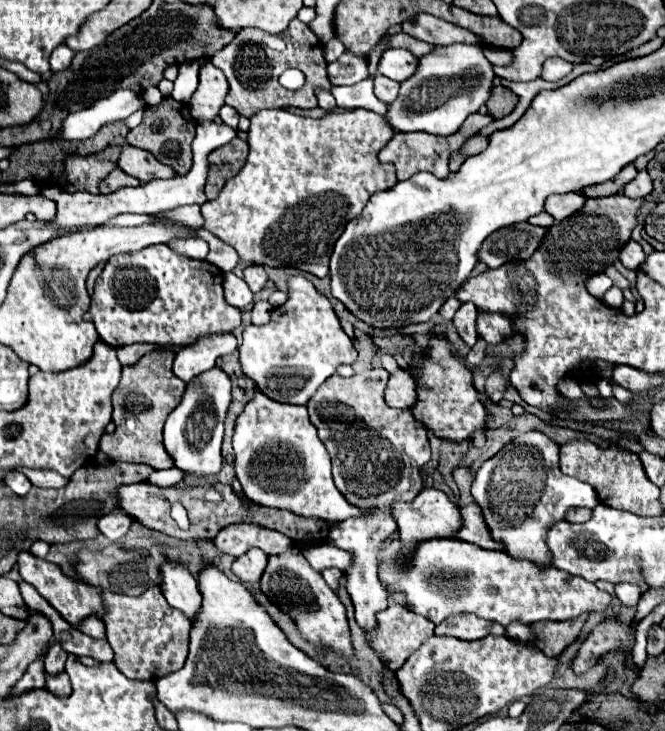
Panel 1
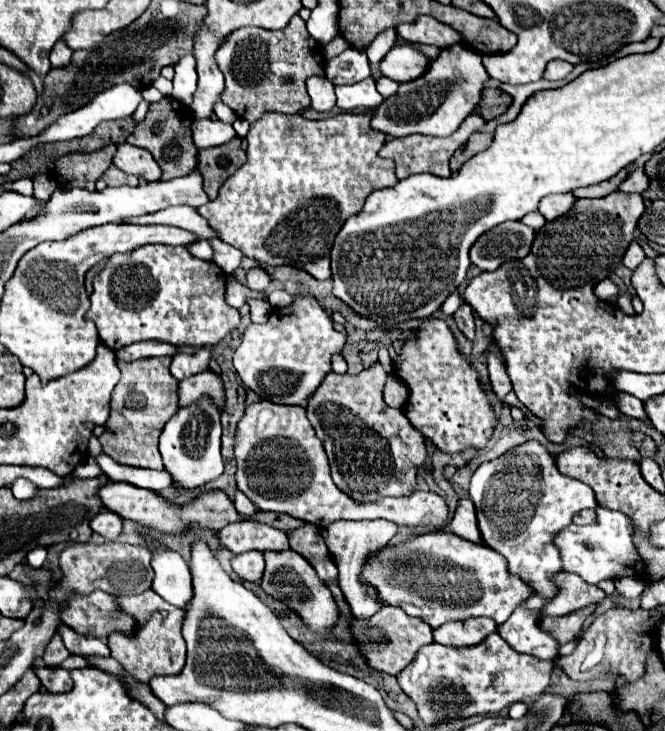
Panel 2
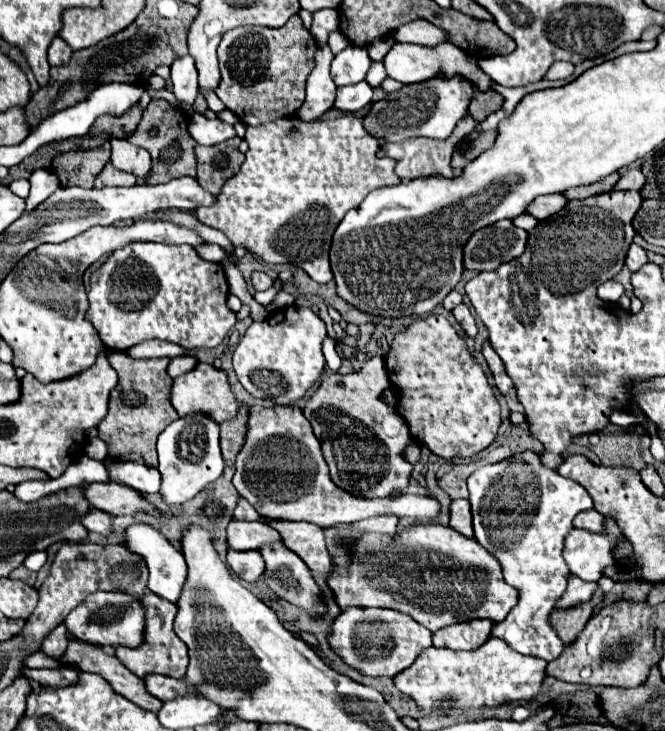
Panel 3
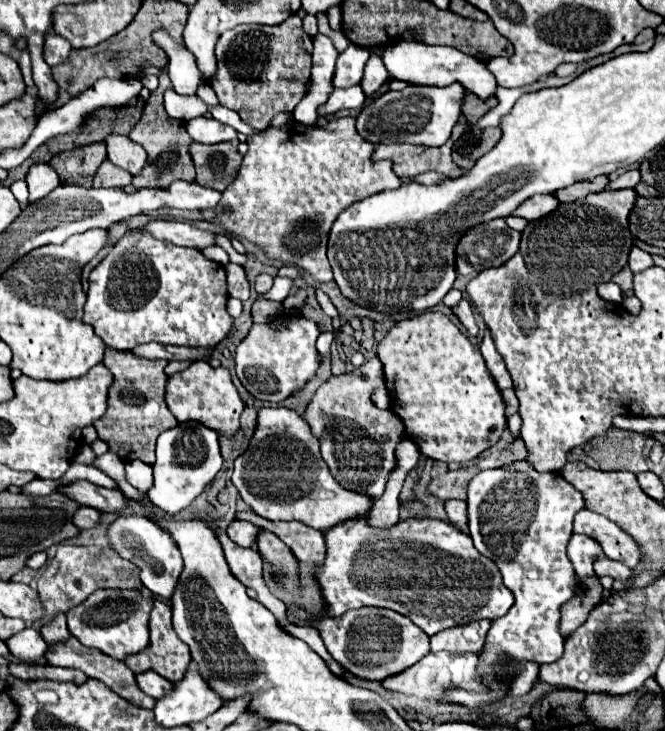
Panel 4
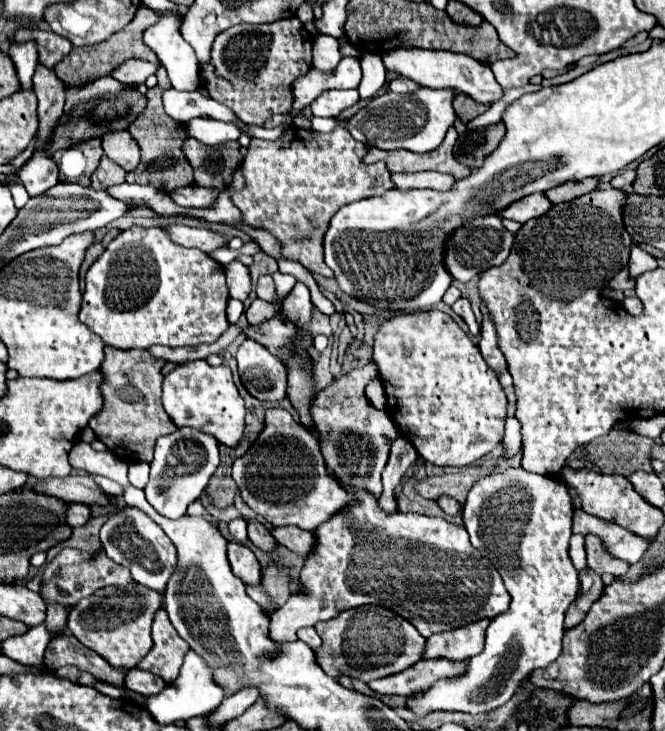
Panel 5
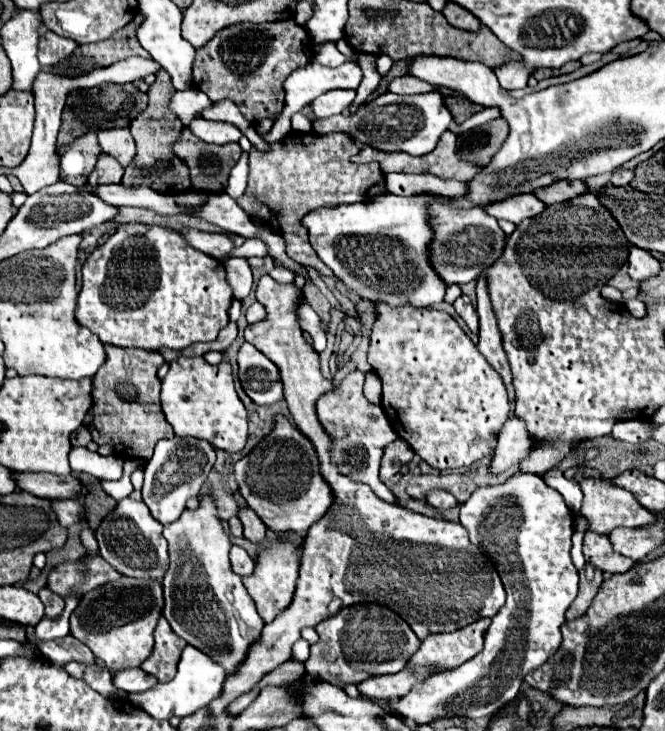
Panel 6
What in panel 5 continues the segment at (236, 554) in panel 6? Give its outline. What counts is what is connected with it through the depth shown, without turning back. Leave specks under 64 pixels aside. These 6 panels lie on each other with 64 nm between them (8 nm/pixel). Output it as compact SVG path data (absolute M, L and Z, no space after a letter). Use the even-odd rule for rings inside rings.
M228 542L228 560L232 566L232 572L244 582L244 584L258 584L260 582L260 564L250 548L238 542Z

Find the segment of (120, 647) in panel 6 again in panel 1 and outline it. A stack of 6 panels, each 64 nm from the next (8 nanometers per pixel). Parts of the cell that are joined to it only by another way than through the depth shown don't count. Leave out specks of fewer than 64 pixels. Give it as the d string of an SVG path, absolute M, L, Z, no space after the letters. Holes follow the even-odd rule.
M20 552L20 554L18 554L18 568L22 568L22 570L20 570L22 580L28 582L28 584L32 584L32 586L60 612L60 616L62 616L68 624L72 624L72 626L78 628L88 616L98 616L100 620L104 620L106 606L104 606L104 600L102 600L98 588L80 584L78 580L64 576L56 564L46 562L46 560L36 560L30 552Z

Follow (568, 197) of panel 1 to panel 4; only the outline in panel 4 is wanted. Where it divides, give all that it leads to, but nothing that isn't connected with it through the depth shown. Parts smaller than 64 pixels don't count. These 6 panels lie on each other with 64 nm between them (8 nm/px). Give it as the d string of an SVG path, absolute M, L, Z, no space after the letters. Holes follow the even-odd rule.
M540 194L524 200L524 204L520 204L520 208L512 212L512 216L520 216L524 220L538 220L548 212L552 212L556 206L558 206L558 200L552 198L552 194Z

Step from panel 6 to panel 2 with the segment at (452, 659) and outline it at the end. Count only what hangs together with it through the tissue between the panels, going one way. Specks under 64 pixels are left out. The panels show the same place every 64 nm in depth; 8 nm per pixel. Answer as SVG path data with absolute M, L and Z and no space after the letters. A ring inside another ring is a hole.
M468 618L462 622L446 622L438 630L434 630L434 642L444 646L476 646L488 634L496 632L496 622L488 618Z

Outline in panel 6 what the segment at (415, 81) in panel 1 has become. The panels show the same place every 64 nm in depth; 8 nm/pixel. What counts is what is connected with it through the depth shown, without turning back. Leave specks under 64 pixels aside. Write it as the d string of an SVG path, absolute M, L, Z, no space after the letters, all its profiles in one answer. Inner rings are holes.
M386 92L372 102L366 102L354 116L338 114L332 118L316 120L314 130L318 134L346 132L354 140L378 150L386 150L386 152L398 150L412 156L424 156L436 148L440 136L444 134L450 122L452 122L452 114L444 106L444 100L438 92L416 94L416 96L398 96L398 94Z

